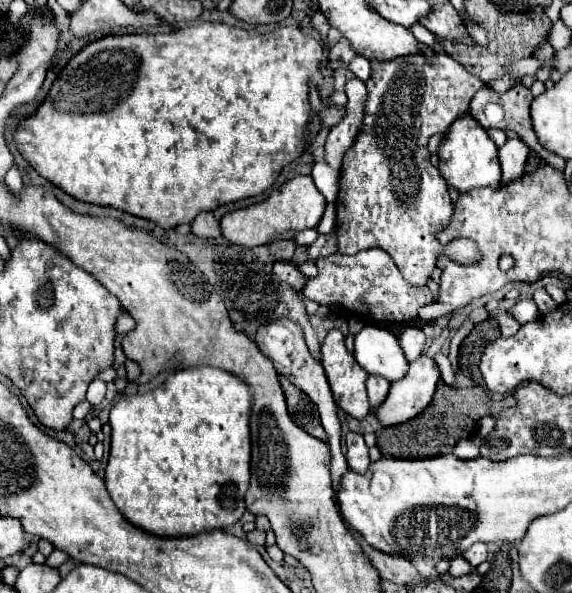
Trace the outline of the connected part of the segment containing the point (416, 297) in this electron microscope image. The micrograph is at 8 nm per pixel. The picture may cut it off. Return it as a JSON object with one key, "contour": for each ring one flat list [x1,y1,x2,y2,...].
{"contour":[[367,249,361,251,357,255,341,255,341,253,333,253,329,257,321,257,315,261,319,275,315,279,309,279,303,295,307,299,317,301,319,305,327,305,327,307,345,307,355,311,365,323,379,323,379,325,389,325,389,323,411,323,417,319,417,311,433,301,433,295,429,291,427,285,411,285,405,281,405,277,401,275,401,271,397,269,397,265,393,263,393,259,389,257,387,251,383,249]]}

